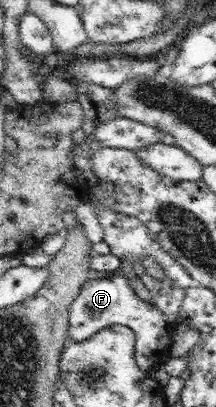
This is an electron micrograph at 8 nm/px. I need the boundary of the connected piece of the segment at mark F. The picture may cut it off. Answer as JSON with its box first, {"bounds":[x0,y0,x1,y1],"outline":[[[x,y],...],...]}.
{"bounds":[68,275,172,371],"outline":[[[125,275],[112,277],[91,277],[84,283],[80,293],[69,309],[68,340],[82,342],[90,339],[94,333],[109,326],[124,325],[135,333],[135,360],[142,371],[150,371],[166,364],[170,358],[169,344],[172,334],[171,326],[164,314],[155,308],[152,302],[138,299]]]}

